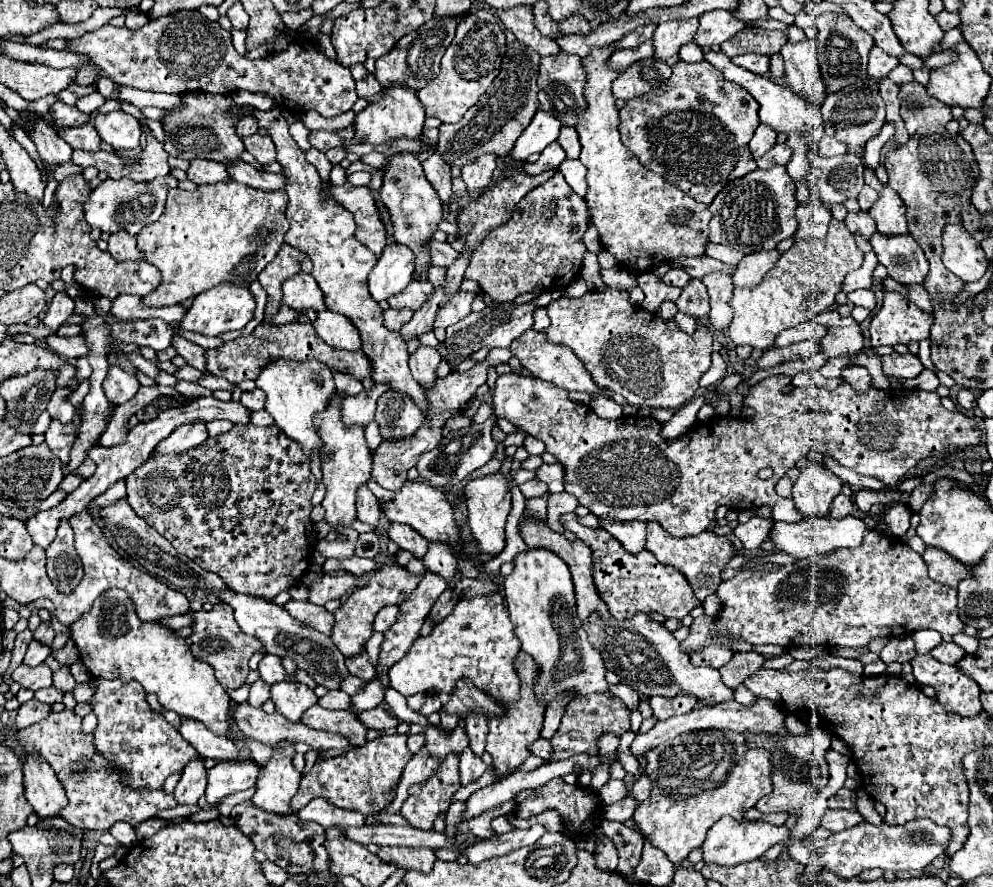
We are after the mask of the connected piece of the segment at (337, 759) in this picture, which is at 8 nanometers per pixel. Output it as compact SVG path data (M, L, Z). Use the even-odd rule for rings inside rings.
M384 734L364 746L348 750L346 754L316 760L312 770L302 776L298 794L290 802L294 812L318 796L330 800L338 808L356 810L364 816L380 812L386 804L390 804L390 800L394 800L394 788L398 786L404 766L412 758L412 752L406 748L406 740L408 734Z

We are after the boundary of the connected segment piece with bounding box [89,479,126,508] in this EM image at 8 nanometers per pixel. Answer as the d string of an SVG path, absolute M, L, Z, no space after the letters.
M125 479L119 480L110 486L105 493L90 502L89 507L104 507L126 497Z

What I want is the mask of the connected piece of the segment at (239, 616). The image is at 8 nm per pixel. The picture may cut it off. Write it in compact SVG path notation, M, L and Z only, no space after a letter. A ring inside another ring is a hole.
M232 590L222 592L218 598L234 608L234 618L236 618L238 626L242 628L242 632L256 636L264 644L266 652L292 658L296 662L296 666L306 670L320 686L324 686L328 690L338 690L342 680L346 676L350 676L350 672L346 668L346 658L342 656L342 652L338 652L338 646L332 642L332 638L314 628L308 628L300 620L294 620L286 612L284 606L272 604L266 600L258 600L248 594L238 594Z

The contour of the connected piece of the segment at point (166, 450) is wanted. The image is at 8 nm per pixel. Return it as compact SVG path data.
M196 422L196 424L182 424L178 426L166 440L162 440L158 444L158 448L154 448L156 454L180 454L186 452L190 448L200 446L206 440L206 424L204 422Z

